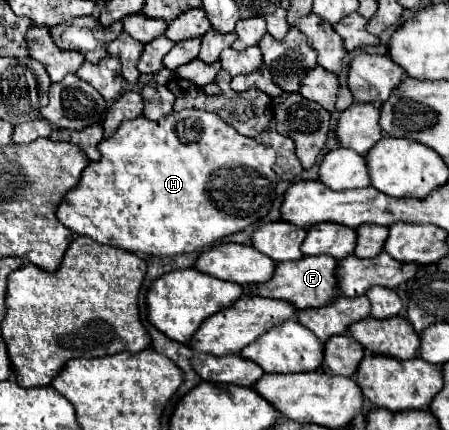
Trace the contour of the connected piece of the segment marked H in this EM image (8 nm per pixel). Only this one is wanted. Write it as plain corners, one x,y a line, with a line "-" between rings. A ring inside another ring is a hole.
180,110
156,122
144,116
126,120
112,138
98,144
98,150
102,160
84,168
78,186
58,206
56,218
74,234
134,254
176,256
208,250
222,238
262,220
276,200
278,176
272,170
276,152
254,138
234,132
212,112

